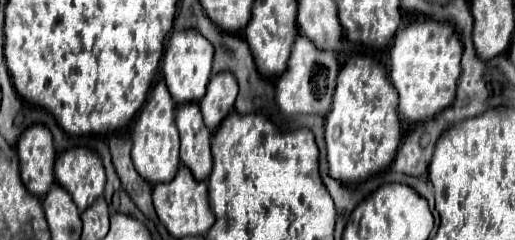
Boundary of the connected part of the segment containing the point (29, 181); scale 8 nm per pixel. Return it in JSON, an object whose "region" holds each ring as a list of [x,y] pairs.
{"region":[[[31,125],[25,129],[17,141],[17,155],[23,183],[33,195],[43,197],[55,183],[55,147],[51,131],[45,125]]]}

